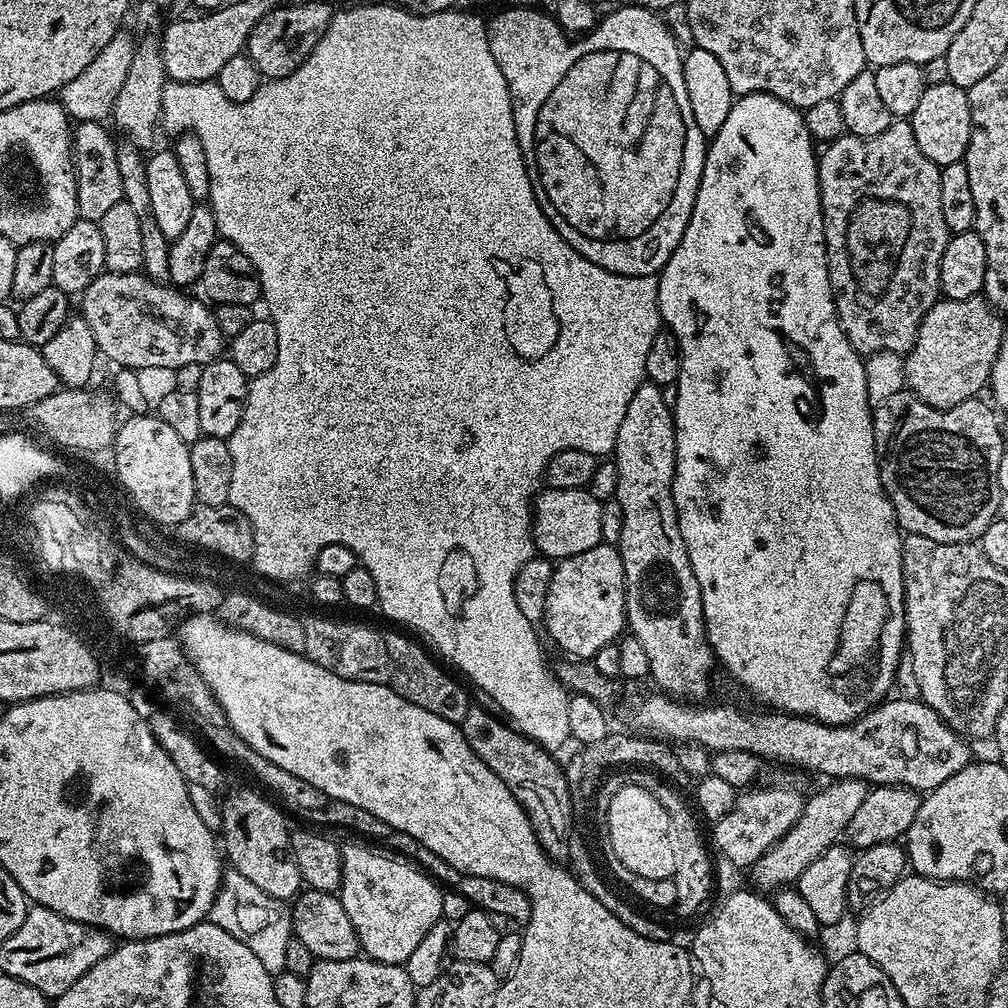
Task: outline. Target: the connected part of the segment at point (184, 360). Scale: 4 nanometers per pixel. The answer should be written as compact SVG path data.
M104 271L79 297L84 321L94 334L94 342L99 355L113 360L121 369L143 370L142 368L169 368L175 370L187 364L206 365L212 360L221 359L226 348L226 337L220 329L217 313L203 299L195 300L187 296L187 291L167 283L151 280L139 272Z

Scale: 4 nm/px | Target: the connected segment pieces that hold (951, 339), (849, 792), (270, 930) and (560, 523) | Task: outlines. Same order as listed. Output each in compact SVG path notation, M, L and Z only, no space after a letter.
M983 295L971 296L965 300L941 298L922 318L916 341L904 356L904 379L916 399L932 408L953 408L958 402L979 397L992 378L994 358L998 358L998 346L1002 346L1002 330L1005 321L999 312L984 299Z
M832 780L825 784L828 785L821 792L805 799L802 814L798 814L798 822L794 822L794 826L790 826L790 830L786 830L786 834L782 834L782 838L774 842L774 846L770 846L770 850L766 850L766 854L762 854L762 858L758 858L758 862L752 865L750 875L757 889L779 890L795 885L802 870L806 870L810 862L818 859L843 837L850 818L854 818L858 806L866 802L869 785L865 781Z
M228 870L221 875L220 893L214 898L210 913L211 923L222 926L242 946L249 948L258 957L258 962L266 966L266 970L273 974L284 971L286 966L286 942L294 939L292 935L292 914L289 905L282 900L270 898L250 878Z
M545 487L534 501L532 539L535 551L553 562L565 560L574 554L582 554L586 550L598 546L602 542L602 502L598 498L594 498L594 494L590 494L587 488L558 490Z

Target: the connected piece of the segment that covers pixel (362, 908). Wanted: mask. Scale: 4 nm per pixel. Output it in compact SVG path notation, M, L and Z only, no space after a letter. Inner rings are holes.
M356 842L360 844L344 844L340 854L340 869L342 870L342 882L338 889L338 895L342 902L342 910L346 910L346 915L350 917L350 926L354 926L354 934L358 934L358 942L360 943L360 951L369 960L377 960L378 962L386 962L387 964L405 964L410 958L410 953L418 947L418 942L422 942L422 938L426 938L426 934L430 934L430 926L434 926L442 919L442 898L444 892L441 885L428 874L428 872L421 870L419 867L413 866L411 868L403 859L394 858L391 860L388 856L383 856L380 852L375 852L372 848L367 848L367 843Z

